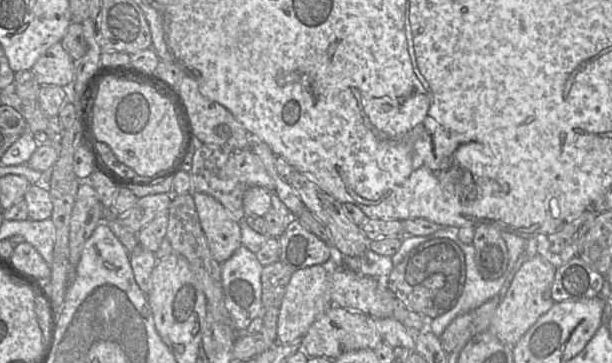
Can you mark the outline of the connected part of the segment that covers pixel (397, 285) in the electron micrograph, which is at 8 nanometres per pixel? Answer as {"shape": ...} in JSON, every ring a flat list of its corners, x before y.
{"shape":[[448,238,431,239,413,248,385,279,387,287,406,307,430,319,441,316,456,305,465,281,465,255]]}

